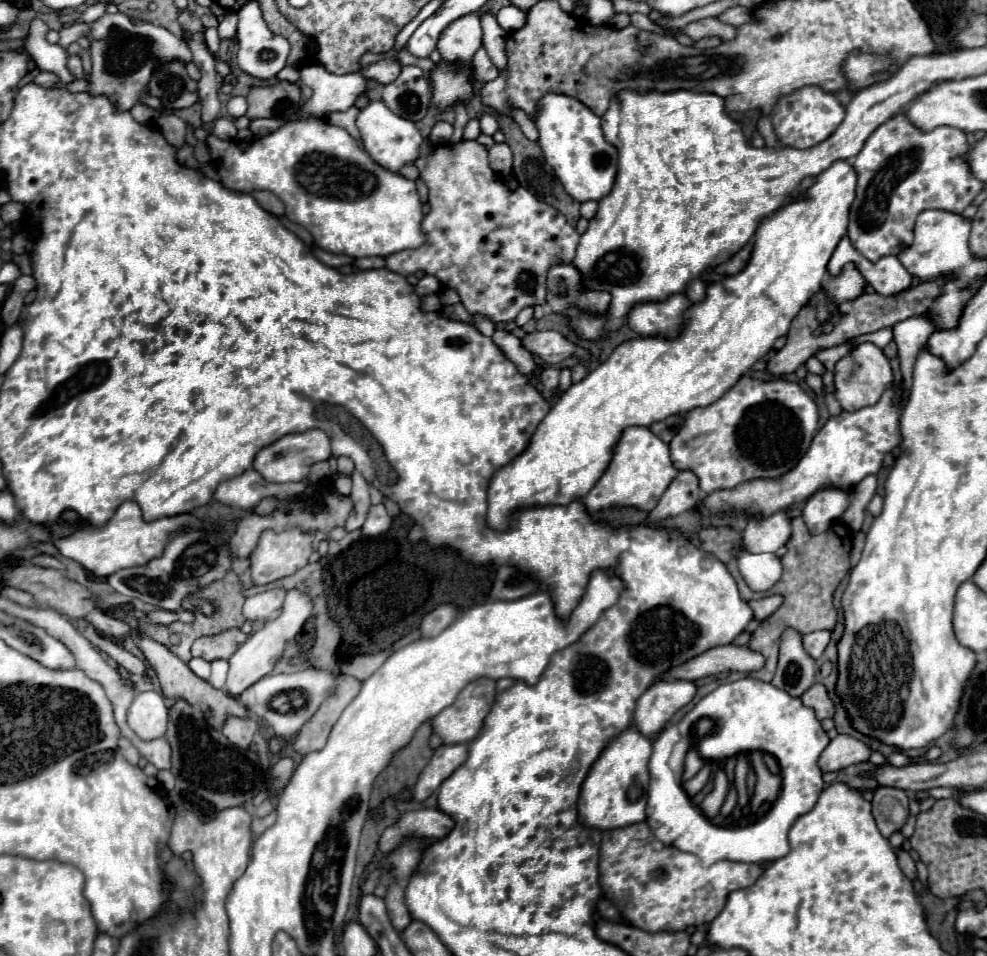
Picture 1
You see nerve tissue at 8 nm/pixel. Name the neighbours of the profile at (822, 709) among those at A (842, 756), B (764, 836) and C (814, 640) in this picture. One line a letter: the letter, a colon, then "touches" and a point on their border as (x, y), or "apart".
A: apart
B: touches (809, 707)
C: apart

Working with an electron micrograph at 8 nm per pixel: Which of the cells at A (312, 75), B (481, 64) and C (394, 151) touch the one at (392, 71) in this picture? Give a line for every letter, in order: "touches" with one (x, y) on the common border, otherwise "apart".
A: touches (365, 74)
B: apart
C: apart

